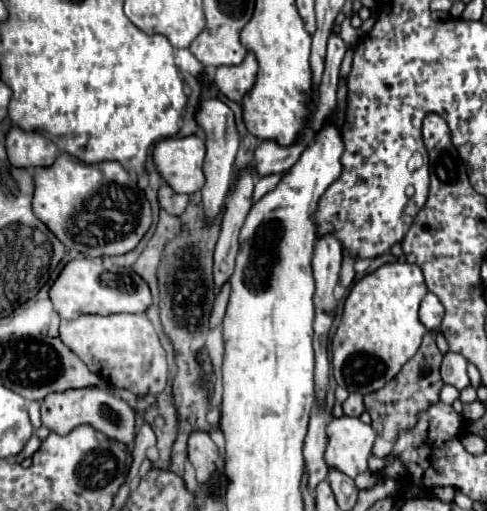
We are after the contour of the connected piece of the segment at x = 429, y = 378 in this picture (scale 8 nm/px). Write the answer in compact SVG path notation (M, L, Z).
M426 332L420 350L404 364L404 368L398 372L398 376L392 378L382 390L364 396L366 410L372 416L372 428L376 430L376 444L372 450L374 456L380 456L380 458L388 456L388 452L392 452L398 432L404 428L412 428L412 424L416 424L418 412L422 412L424 408L428 408L440 400L438 396L444 386L444 382L440 378L440 360L442 360L442 354L436 346L434 334Z

